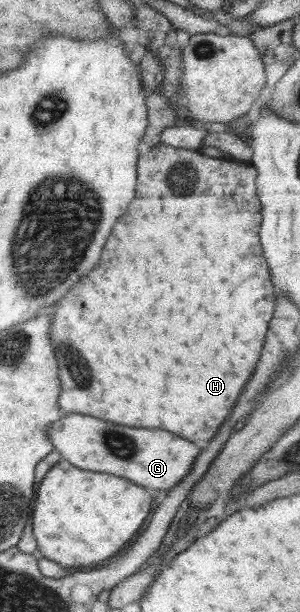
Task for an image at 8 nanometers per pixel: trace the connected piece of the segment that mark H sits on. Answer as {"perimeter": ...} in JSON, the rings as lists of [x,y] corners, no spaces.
{"perimeter":[[[160,142],[153,146],[145,156],[140,156],[138,162],[137,188],[143,188],[141,192],[143,196],[139,194],[131,202],[133,208],[129,206],[125,216],[121,216],[115,222],[107,238],[107,248],[103,246],[97,266],[87,276],[81,276],[71,286],[71,290],[61,300],[55,302],[55,308],[51,314],[49,340],[57,358],[57,370],[59,370],[59,382],[61,382],[59,406],[63,413],[87,414],[118,425],[165,428],[172,434],[194,443],[199,449],[204,449],[216,436],[219,427],[231,415],[243,386],[251,378],[251,372],[261,357],[269,320],[273,318],[277,291],[271,282],[269,265],[259,244],[262,206],[257,200],[257,170],[251,162],[234,162],[227,158],[215,158],[203,155],[199,150],[176,148]]]}

